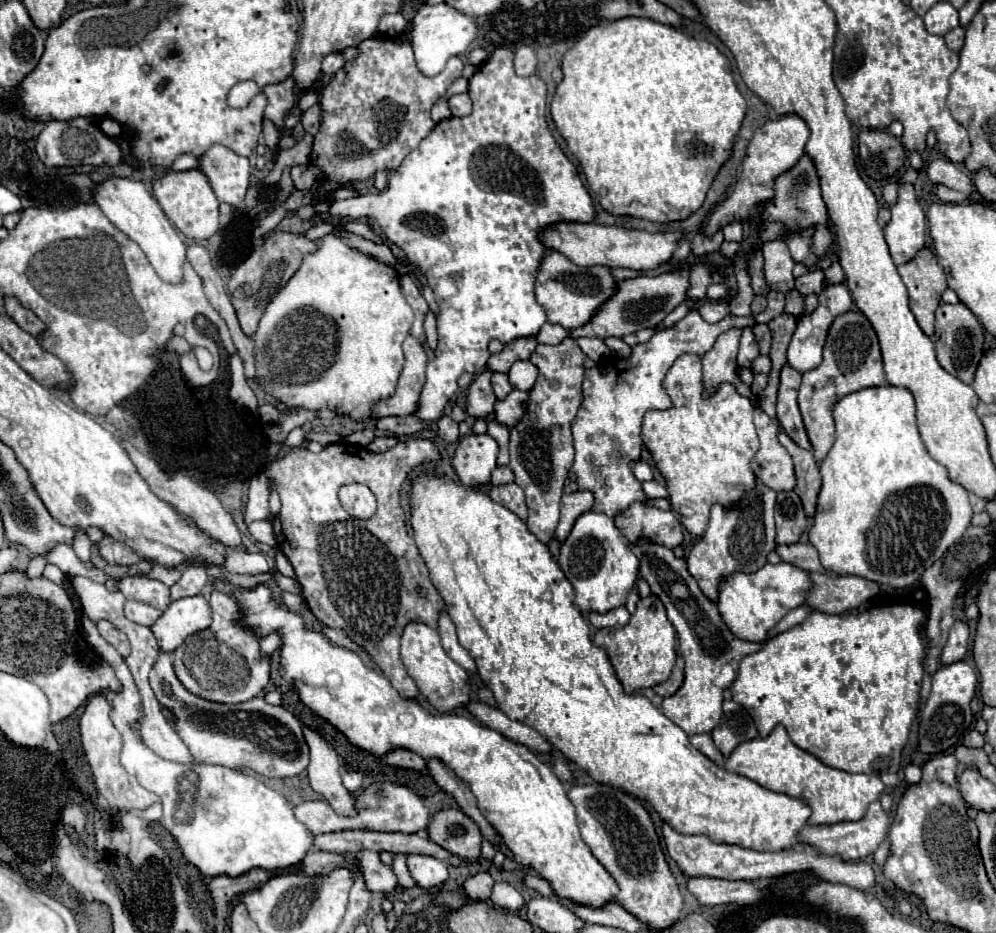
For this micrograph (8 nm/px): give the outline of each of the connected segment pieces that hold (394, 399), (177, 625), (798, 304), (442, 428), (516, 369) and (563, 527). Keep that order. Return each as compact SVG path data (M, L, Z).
M408 336L402 344L404 348L404 370L400 374L400 384L396 384L396 392L386 398L376 402L370 408L370 416L408 416L414 414L422 386L424 386L424 376L426 376L426 364L428 358L424 354L424 348L418 344L414 336Z
M190 596L174 600L160 618L150 626L158 646L166 652L174 652L186 636L208 628L212 622L210 604L204 596Z
M796 289L786 293L786 304L784 313L793 315L794 317L800 317L804 308L804 296L801 295Z
M442 416L438 420L438 436L444 442L458 442L458 424L450 416Z
M518 360L518 362L514 362L512 368L508 370L508 382L510 382L510 376L512 376L512 388L528 392L528 390L534 386L534 382L536 382L538 368L536 368L530 360Z
M578 490L564 494L560 500L560 522L556 526L556 540L564 542L576 522L576 518L594 506L594 496L590 490Z

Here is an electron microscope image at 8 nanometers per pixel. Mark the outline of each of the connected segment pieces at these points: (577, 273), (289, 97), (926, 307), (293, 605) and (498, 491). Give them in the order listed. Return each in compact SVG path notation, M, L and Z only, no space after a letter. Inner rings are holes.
M548 250L538 266L534 290L536 290L536 302L546 310L548 322L560 324L566 330L574 330L586 324L596 312L596 308L612 296L612 292L616 290L616 282L610 270L604 266L580 268L572 264L566 256L560 256L560 252Z
M286 78L282 82L276 84L268 84L264 88L264 94L268 98L268 106L264 110L264 116L270 118L278 128L282 128L282 120L288 112L288 108L292 108L292 104L296 104L296 88L294 88L294 80Z
M922 248L908 264L898 266L898 274L910 294L910 310L914 312L922 332L934 336L934 312L942 292L948 288L946 274L940 268L932 250Z
M284 592L284 594L282 594L282 600L284 600L284 604L286 604L290 610L308 612L308 606L306 606L306 602L304 602L300 596L294 596L294 594L290 594L290 592Z
M504 484L504 486L492 486L488 496L506 506L508 510L512 510L514 514L518 514L522 520L528 518L528 512L526 512L526 502L524 502L524 490L518 486L518 484Z

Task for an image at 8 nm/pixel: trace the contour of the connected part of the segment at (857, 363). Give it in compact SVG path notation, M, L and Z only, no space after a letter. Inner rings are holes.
M848 310L840 314L828 330L822 364L802 374L802 386L798 394L798 406L800 406L804 426L808 430L810 442L814 446L814 456L818 462L828 454L836 438L834 418L832 418L834 404L850 392L870 388L870 386L882 386L882 384L886 384L884 368L882 368L882 354L880 354L878 338L870 320L860 310ZM838 360L842 360L842 370L840 370Z

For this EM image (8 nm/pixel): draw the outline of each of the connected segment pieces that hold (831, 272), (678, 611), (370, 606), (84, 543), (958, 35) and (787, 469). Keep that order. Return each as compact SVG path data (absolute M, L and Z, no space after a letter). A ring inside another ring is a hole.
M834 260L834 262L832 262L832 266L828 266L828 268L824 270L824 276L826 276L826 280L828 280L828 284L826 284L826 286L840 284L840 282L844 280L844 270L842 270L842 266L838 264L838 260Z
M648 540L630 544L630 550L640 558L640 576L650 584L652 592L664 602L668 620L674 624L678 634L678 652L684 656L684 684L676 694L664 698L662 712L678 724L688 736L712 732L722 716L722 688L714 684L722 668L730 664L734 670L740 660L752 652L758 652L764 642L748 642L736 638L722 622L716 604L708 600L698 588L696 580L686 570L686 562L676 558L672 550L652 544Z
M412 436L380 454L346 442L330 444L318 454L292 448L266 468L282 500L282 510L274 520L278 548L292 562L310 610L326 626L342 628L364 646L392 686L408 698L416 698L418 688L400 660L402 630L410 620L436 628L444 600L430 582L414 538L406 532L400 490L416 466L434 460L440 460L438 448L426 438ZM352 482L364 482L378 500L378 512L370 520L352 518L340 506L338 490Z
M78 532L78 536L76 536L74 542L72 542L72 548L74 548L74 552L78 554L78 558L84 562L86 568L94 568L94 564L92 564L92 560L90 560L90 548L92 548L92 542L88 540L86 534Z
M954 28L952 32L948 32L946 36L944 36L944 40L946 40L946 46L952 50L952 52L960 52L962 50L962 46L964 46L964 28Z
M756 408L754 424L760 436L760 450L752 460L754 476L776 492L792 490L796 486L794 466L786 448L778 442L778 422L764 414L762 408Z

